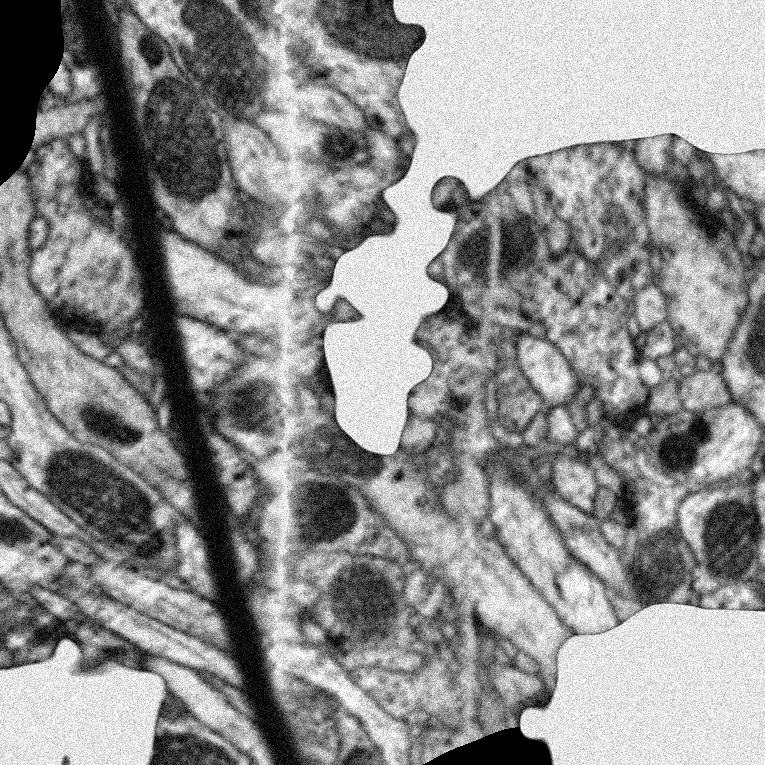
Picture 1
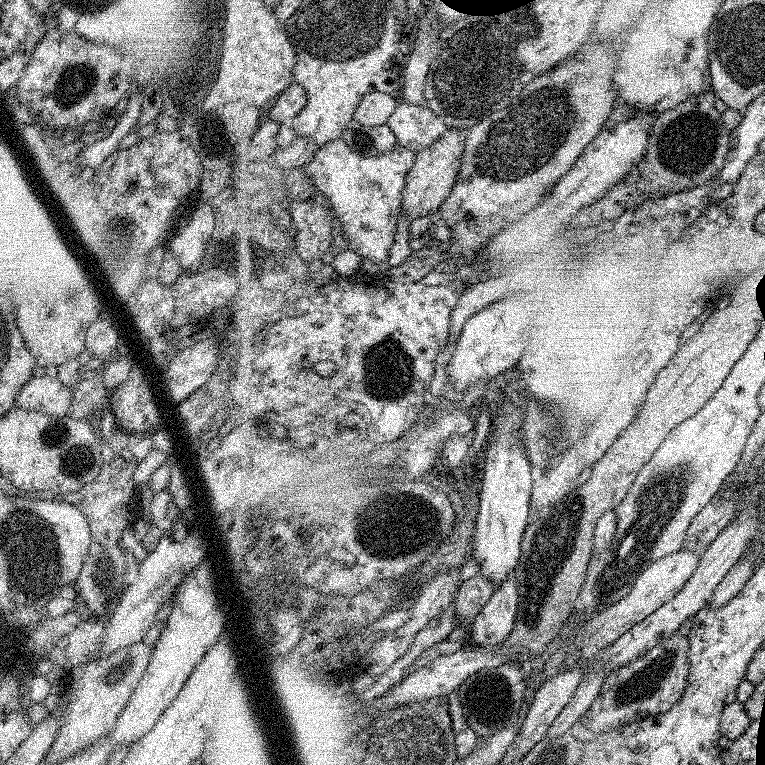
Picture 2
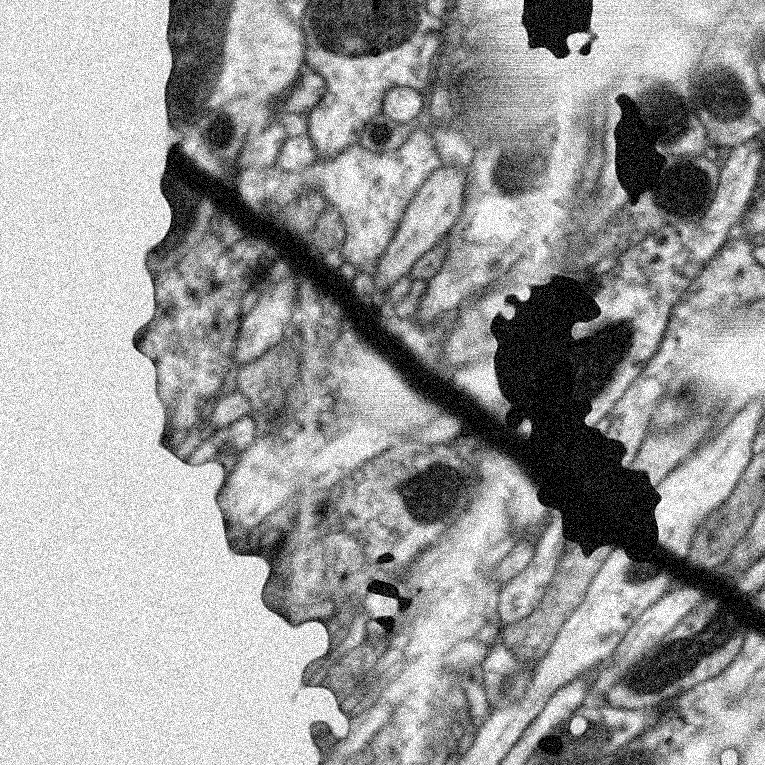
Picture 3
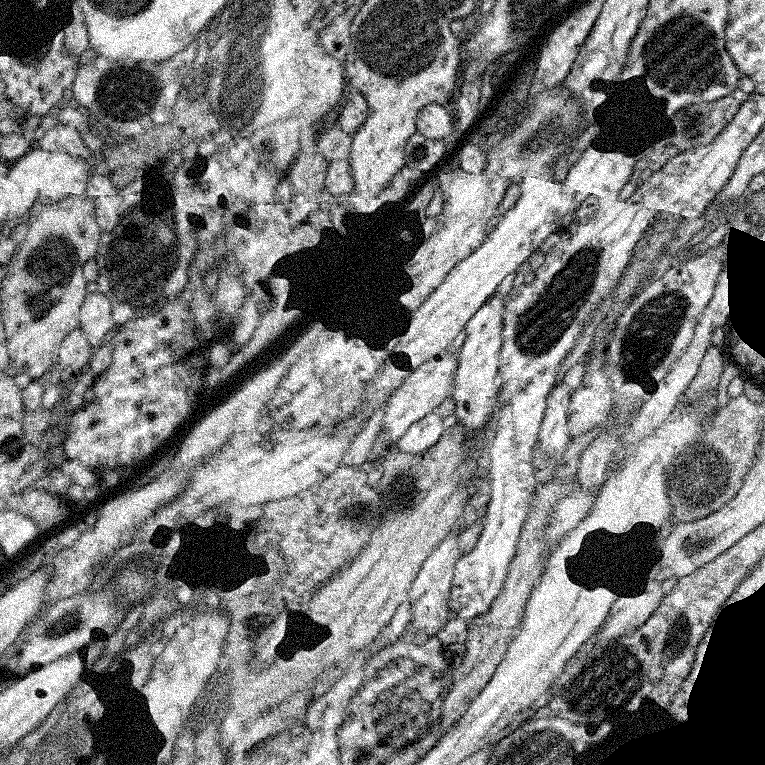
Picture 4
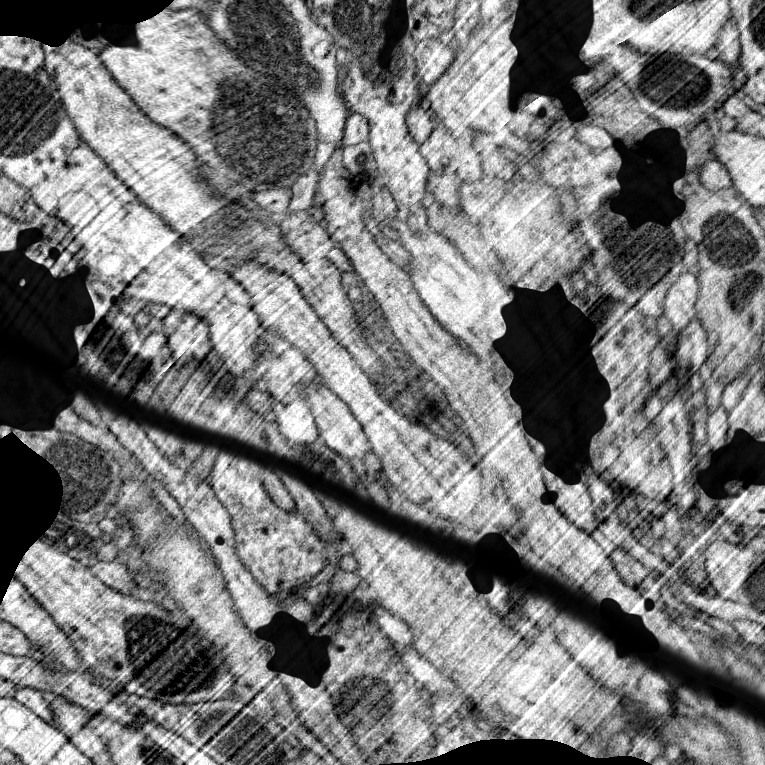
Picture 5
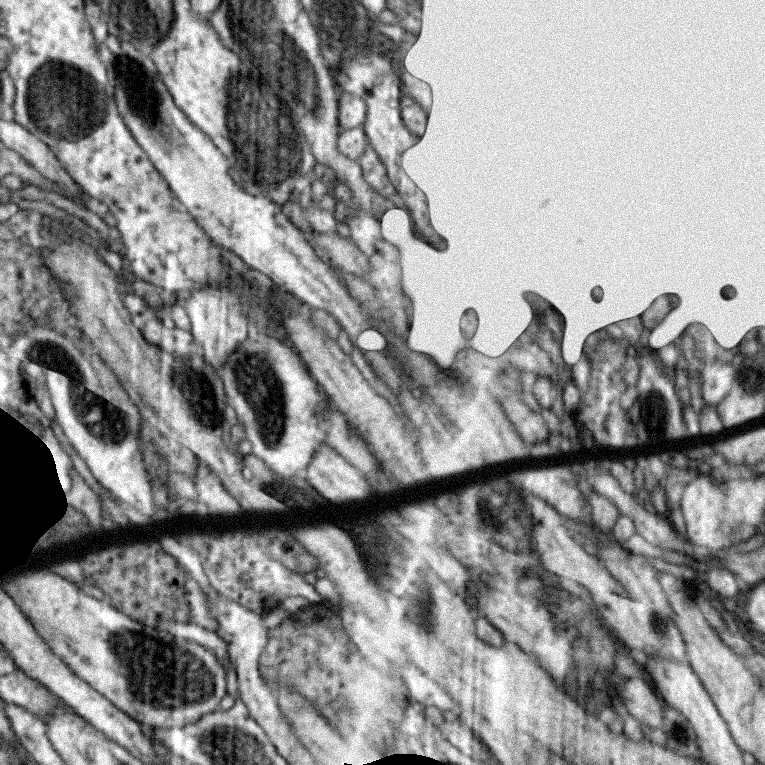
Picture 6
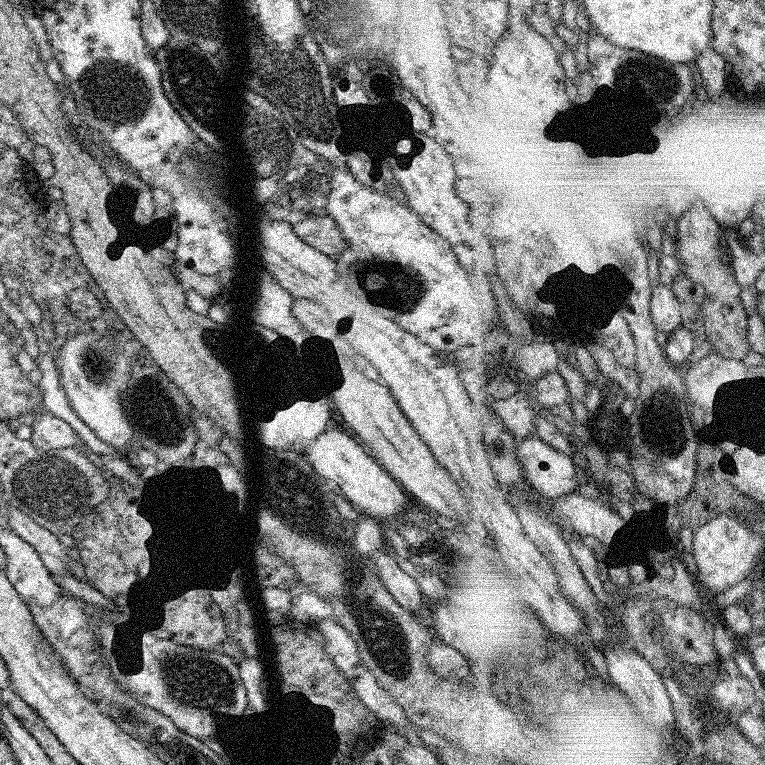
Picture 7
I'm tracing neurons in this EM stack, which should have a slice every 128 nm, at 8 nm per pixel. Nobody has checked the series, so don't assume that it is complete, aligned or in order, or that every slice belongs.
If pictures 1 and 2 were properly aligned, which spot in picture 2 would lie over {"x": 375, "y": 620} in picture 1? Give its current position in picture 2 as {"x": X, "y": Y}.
{"x": 328, "y": 656}

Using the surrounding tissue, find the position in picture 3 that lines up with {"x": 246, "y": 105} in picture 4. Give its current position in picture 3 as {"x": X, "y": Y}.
{"x": 195, "y": 92}

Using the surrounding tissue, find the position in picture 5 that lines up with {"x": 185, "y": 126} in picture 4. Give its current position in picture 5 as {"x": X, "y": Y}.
{"x": 621, "y": 112}

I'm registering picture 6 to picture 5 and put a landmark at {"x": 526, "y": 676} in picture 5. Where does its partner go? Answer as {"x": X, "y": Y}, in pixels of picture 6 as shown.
{"x": 490, "y": 678}

